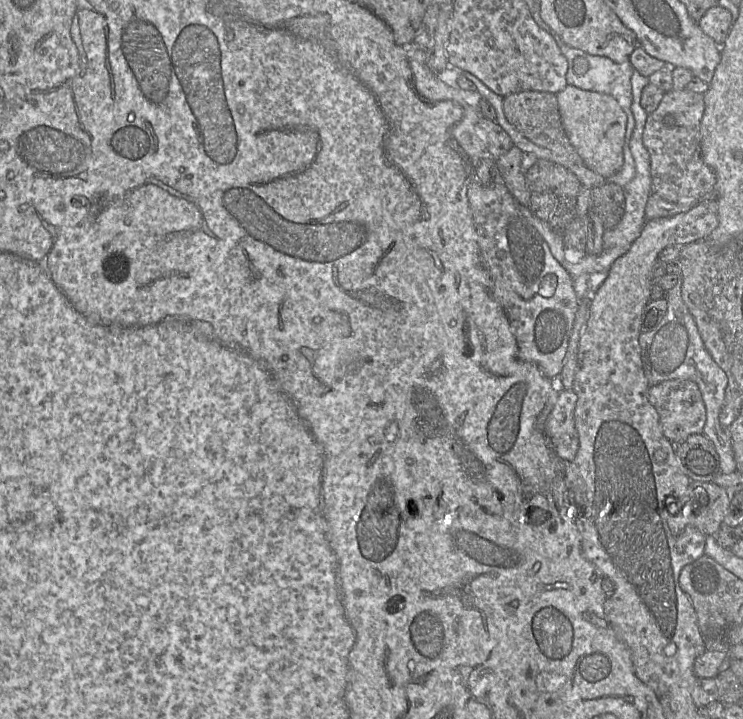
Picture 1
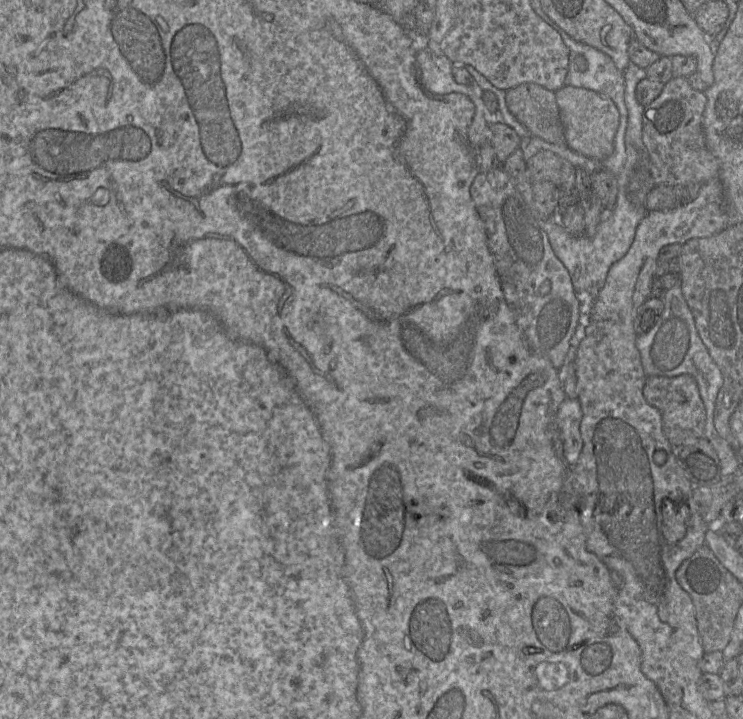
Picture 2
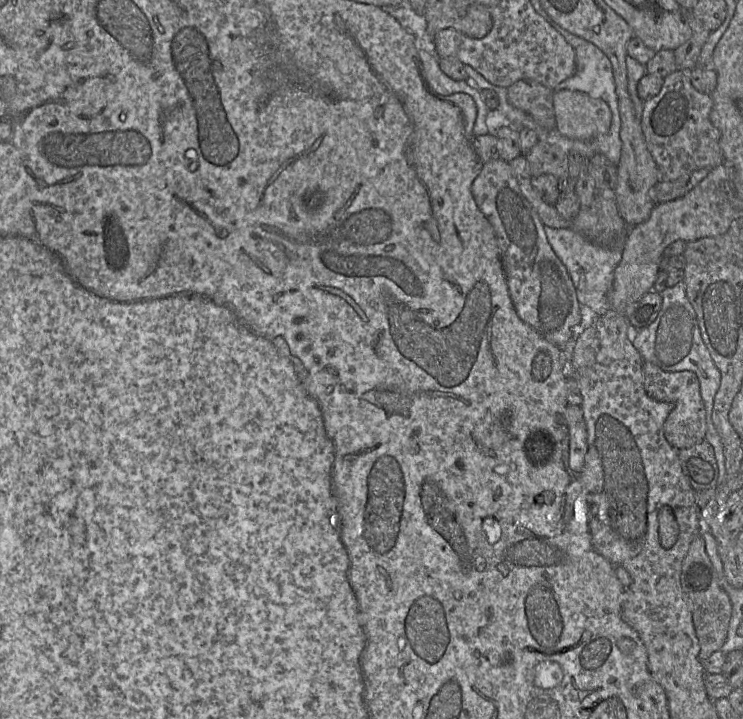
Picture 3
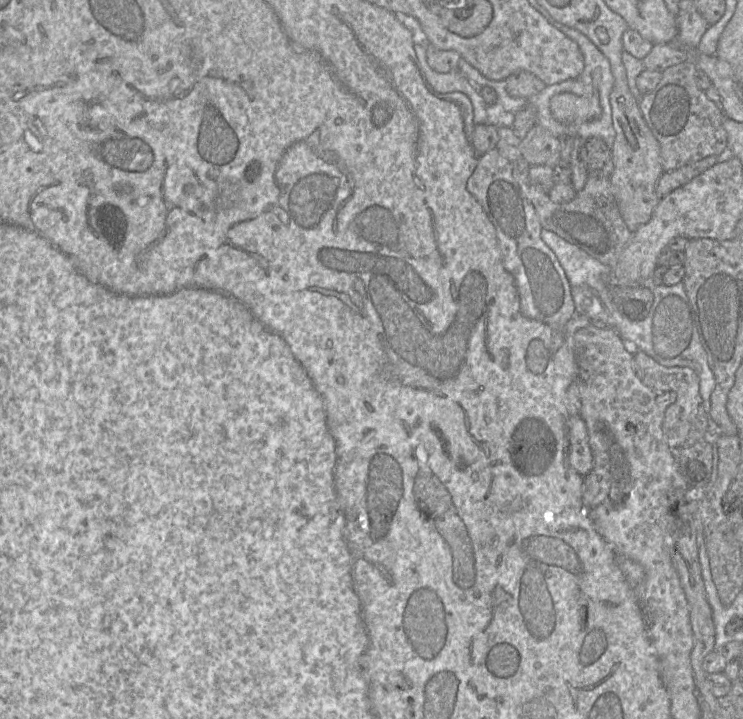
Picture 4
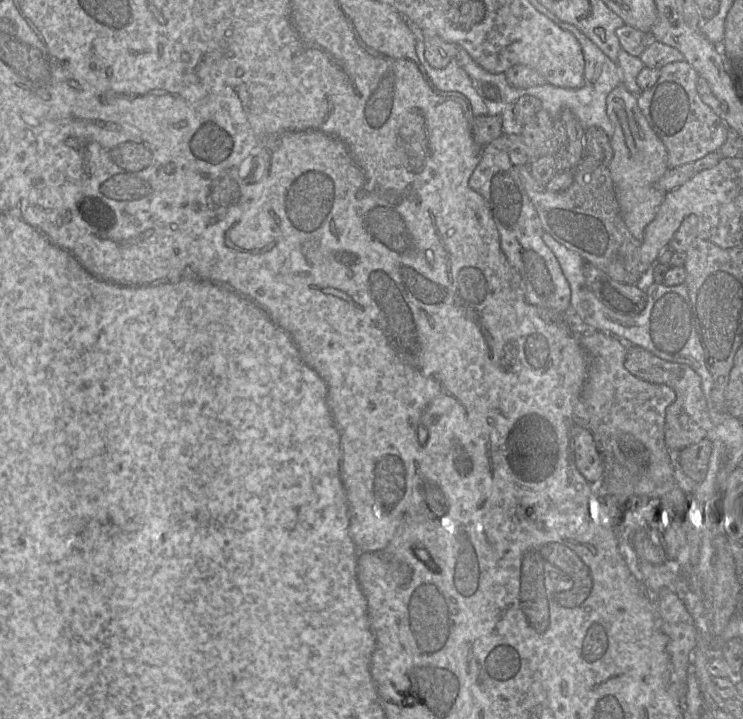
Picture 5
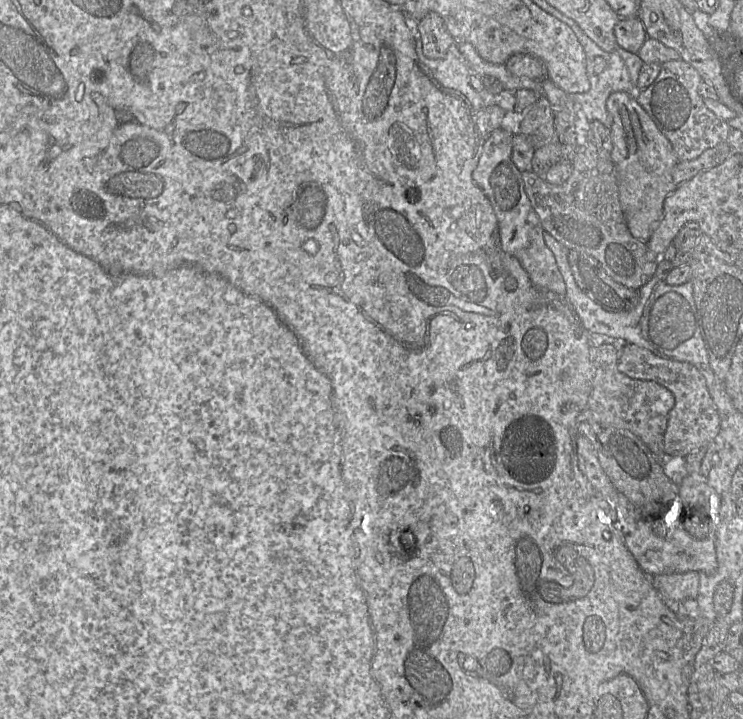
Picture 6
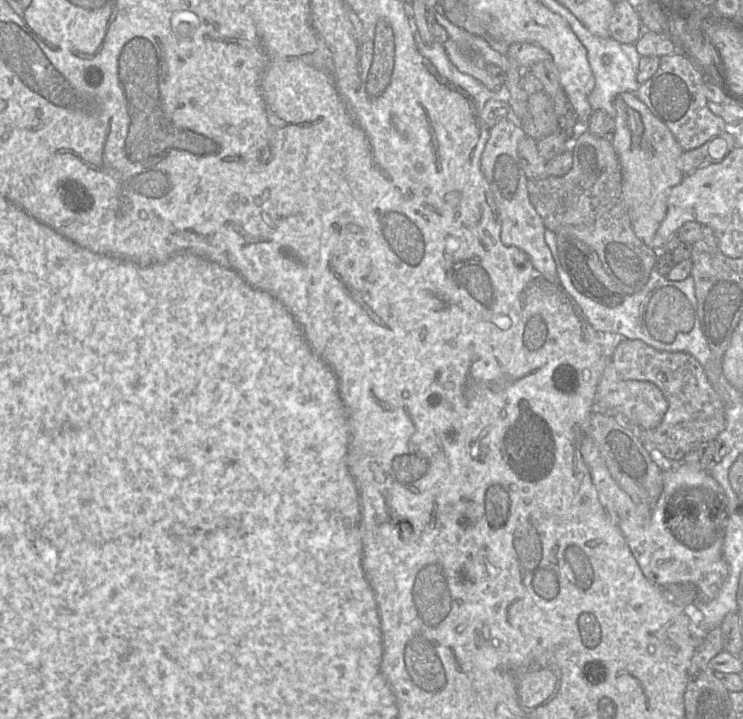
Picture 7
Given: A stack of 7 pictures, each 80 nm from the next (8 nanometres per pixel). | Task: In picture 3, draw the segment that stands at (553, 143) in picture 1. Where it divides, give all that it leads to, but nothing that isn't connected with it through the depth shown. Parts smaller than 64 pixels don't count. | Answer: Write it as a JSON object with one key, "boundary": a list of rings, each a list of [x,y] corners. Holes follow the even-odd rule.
{"boundary":[[[521,79],[507,87],[507,96],[511,105],[529,114],[541,128],[556,128],[552,89],[533,79]]]}

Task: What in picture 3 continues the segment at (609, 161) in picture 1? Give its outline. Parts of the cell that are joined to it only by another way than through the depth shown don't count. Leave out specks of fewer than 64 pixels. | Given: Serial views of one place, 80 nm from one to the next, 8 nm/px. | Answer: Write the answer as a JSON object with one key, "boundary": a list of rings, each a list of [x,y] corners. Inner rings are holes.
{"boundary":[[[558,90],[553,96],[556,129],[570,139],[589,140],[608,132],[612,112],[602,98],[575,90]]]}

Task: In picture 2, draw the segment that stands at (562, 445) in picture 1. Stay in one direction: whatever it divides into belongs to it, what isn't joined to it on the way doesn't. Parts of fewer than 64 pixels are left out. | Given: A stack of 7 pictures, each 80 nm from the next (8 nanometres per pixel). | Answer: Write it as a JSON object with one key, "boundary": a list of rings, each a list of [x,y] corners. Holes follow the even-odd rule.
{"boundary":[[[566,398],[557,412],[557,425],[563,441],[563,450],[569,466],[573,466],[581,453],[583,440],[580,433],[582,409],[579,400]]]}

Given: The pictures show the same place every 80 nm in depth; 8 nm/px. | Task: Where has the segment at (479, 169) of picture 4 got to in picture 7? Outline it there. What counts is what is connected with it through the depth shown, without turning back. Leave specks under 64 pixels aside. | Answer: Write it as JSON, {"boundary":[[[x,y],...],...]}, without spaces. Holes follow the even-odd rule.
{"boundary":[[[505,119],[490,128],[490,136],[481,156],[481,171],[494,195],[501,222],[502,244],[522,250],[537,271],[552,283],[557,283],[556,264],[544,240],[546,228],[530,202],[527,190],[528,179],[519,160],[518,144],[525,136],[518,120]]]}

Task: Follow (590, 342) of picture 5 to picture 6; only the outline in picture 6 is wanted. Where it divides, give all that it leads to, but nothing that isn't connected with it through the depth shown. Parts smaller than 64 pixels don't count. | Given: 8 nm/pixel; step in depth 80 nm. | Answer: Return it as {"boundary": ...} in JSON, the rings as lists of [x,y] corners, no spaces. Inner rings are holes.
{"boundary":[[[612,344],[591,346],[594,378],[588,408],[601,423],[631,431],[660,459],[666,455],[663,439],[669,412],[674,405],[674,396],[667,388],[654,381],[632,379],[621,373],[617,367],[618,356],[619,351]]]}

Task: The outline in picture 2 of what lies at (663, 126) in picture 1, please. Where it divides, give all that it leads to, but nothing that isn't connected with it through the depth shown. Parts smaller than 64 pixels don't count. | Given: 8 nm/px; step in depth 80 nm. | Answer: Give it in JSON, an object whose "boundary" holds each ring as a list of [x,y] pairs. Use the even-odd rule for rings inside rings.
{"boundary":[[[673,77],[661,94],[644,108],[642,141],[648,151],[655,186],[702,185],[718,177],[720,162],[707,147],[702,125],[706,103],[705,93],[692,88],[688,78]]]}

